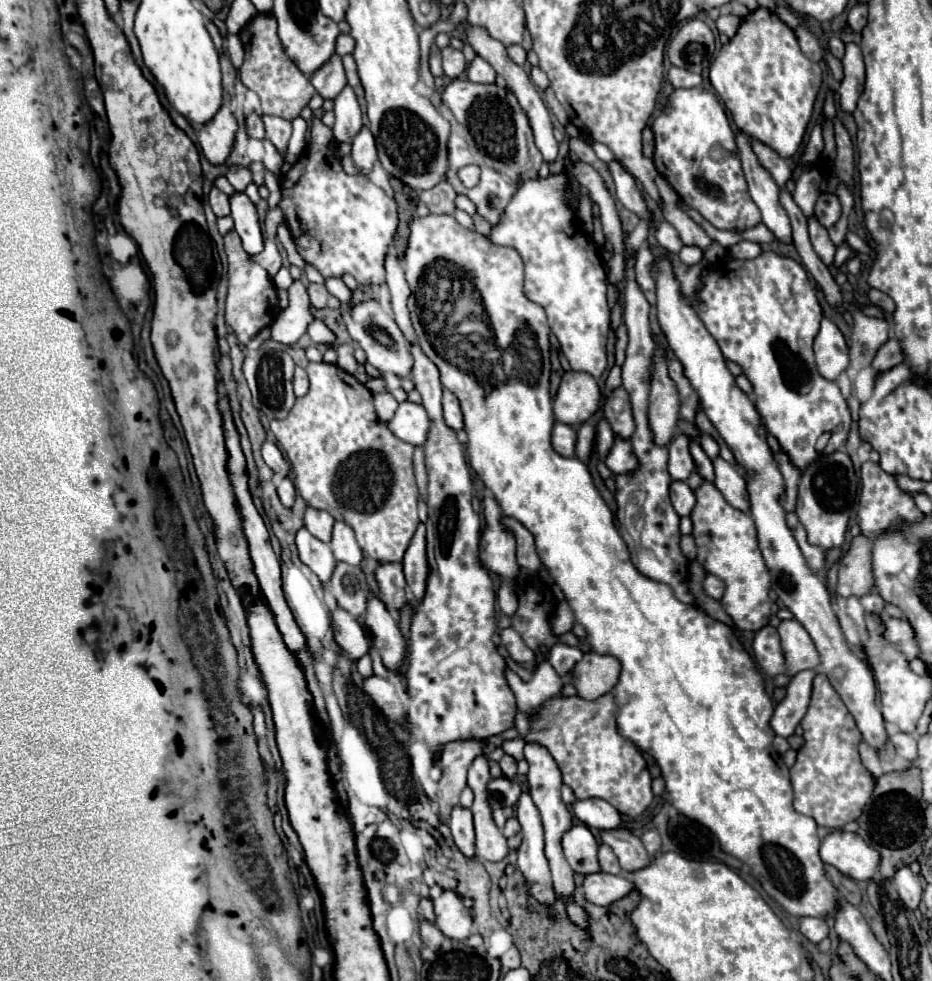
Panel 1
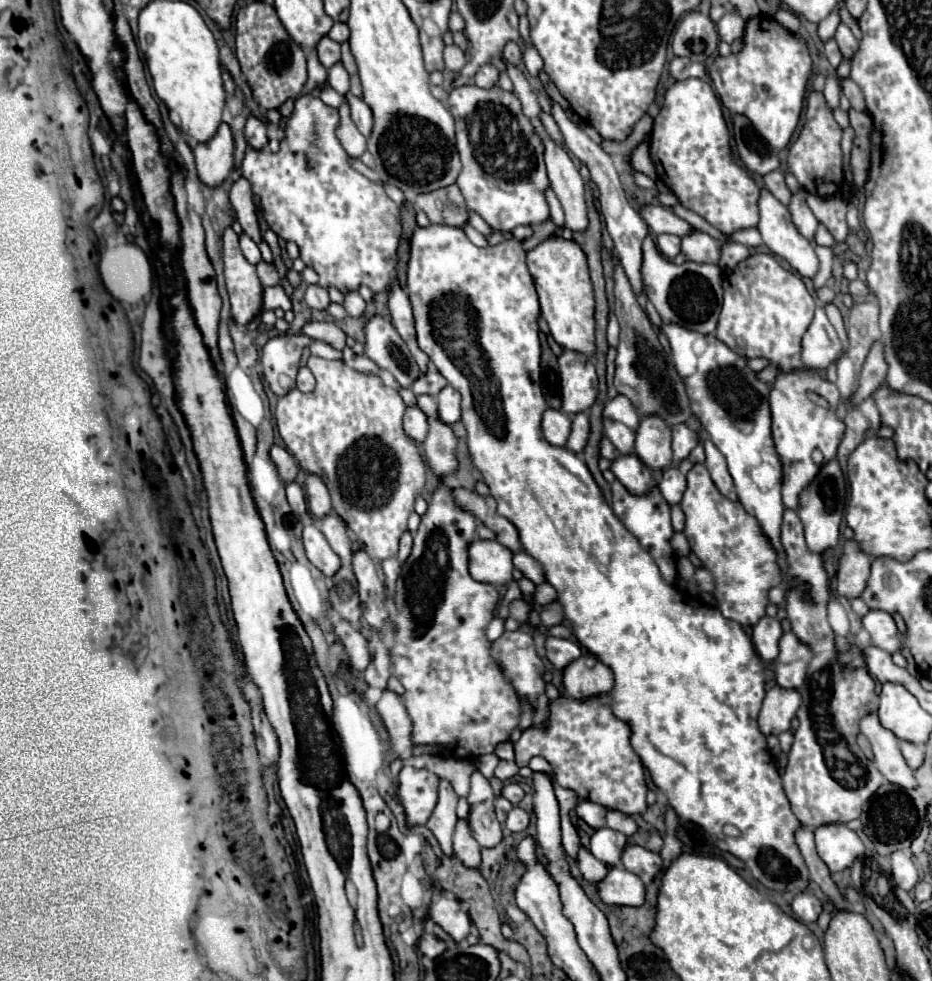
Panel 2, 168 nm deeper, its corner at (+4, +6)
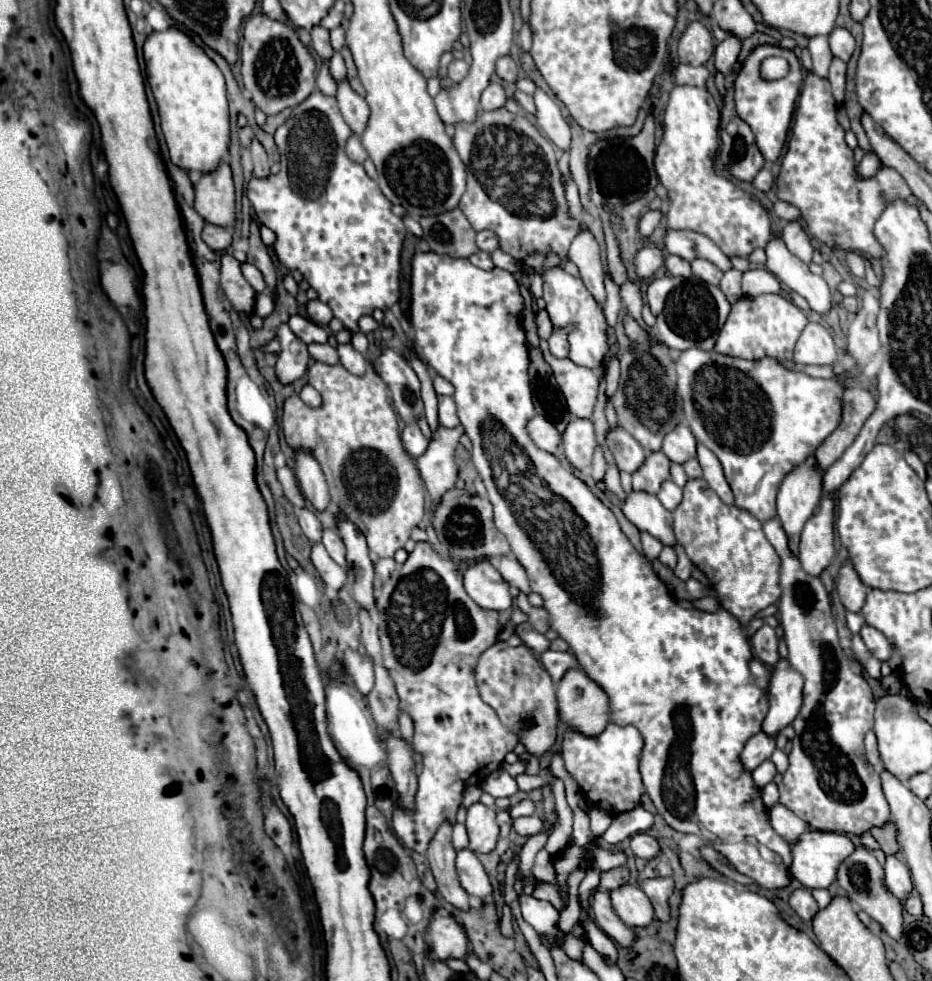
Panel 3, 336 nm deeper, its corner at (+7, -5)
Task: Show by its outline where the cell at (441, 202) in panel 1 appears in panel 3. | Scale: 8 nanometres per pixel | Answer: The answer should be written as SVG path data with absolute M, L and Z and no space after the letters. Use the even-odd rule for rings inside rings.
M452 209L436 217L422 217L420 225L424 229L424 239L434 253L468 259L480 251L474 241L476 231L460 209Z

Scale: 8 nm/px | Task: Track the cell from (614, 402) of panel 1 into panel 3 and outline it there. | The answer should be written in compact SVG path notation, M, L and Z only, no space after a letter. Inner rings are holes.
M622 427L610 429L610 433L606 435L606 445L610 447L620 471L628 471L634 473L636 469L640 469L640 465L644 463L646 451L640 447L640 443Z

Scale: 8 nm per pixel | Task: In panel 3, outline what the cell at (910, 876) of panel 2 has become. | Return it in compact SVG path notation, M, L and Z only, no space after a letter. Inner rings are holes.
M888 855L886 857L884 883L900 901L906 901L910 891L912 891L912 881L910 881L908 865L904 861L900 861L900 859L902 857L898 857L898 855Z

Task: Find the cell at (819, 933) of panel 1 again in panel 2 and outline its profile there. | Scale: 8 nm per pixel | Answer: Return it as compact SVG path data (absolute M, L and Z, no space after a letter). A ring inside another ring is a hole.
M799 892L799 894L795 896L795 900L793 900L791 906L793 906L795 916L797 916L801 922L805 922L805 924L817 922L817 918L819 918L819 914L821 914L821 910L823 910L821 902L819 902L813 894L809 894L809 892Z

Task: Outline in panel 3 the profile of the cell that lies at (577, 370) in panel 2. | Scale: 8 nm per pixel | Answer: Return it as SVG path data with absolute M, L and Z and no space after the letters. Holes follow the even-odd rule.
M541 339L540 349L544 359L548 361L548 365L554 371L554 377L566 397L570 413L574 417L586 417L586 419L592 417L592 409L598 399L600 377L592 369L580 367L580 365L572 363L570 359L552 357L545 349L545 342L548 341Z

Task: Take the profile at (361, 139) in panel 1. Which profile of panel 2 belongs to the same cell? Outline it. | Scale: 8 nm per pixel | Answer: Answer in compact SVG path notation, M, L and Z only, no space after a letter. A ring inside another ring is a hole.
M347 94L345 98L347 98L349 106L351 106L351 120L355 122L357 130L359 130L365 138L369 138L369 136L371 136L371 126L373 126L373 116L371 116L369 106L367 106L363 100L355 98L353 94Z

